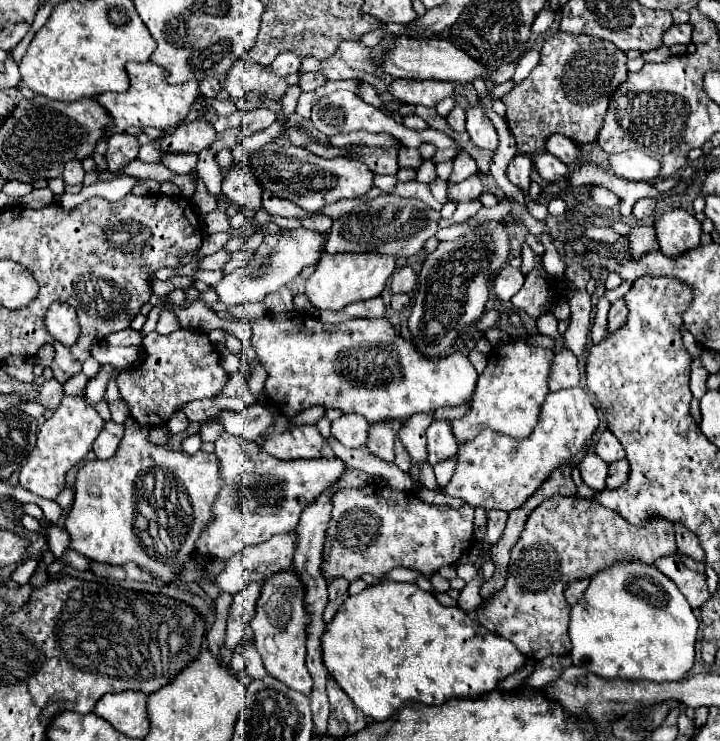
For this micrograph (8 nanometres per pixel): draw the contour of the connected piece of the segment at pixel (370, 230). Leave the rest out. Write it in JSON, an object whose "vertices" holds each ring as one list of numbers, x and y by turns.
{"vertices":[[380,195,360,209,334,221,328,237,328,253,392,253,410,257,436,235,440,213,430,209,420,199,404,199,396,195]]}

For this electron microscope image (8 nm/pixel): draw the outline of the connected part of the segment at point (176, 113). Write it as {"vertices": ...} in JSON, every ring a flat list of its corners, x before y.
{"vertices":[[130,63,128,65,130,89,124,95,98,95,96,101,108,111,112,121,140,121,140,127,172,129,182,121,194,99,200,95,198,81,186,81,180,85,168,85,164,81,164,69,152,63]]}

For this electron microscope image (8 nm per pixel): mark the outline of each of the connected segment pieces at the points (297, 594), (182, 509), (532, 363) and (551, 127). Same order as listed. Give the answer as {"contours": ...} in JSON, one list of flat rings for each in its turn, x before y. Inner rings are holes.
{"contours":[[[288,569,286,573,278,573,270,581,262,583,262,597,258,599,258,609,252,621,254,645,262,655,262,663,270,677,282,681,286,687,310,695,312,677,306,669,306,621,308,613,304,609,304,587,298,575]],[[126,419,126,421,124,421,124,425,126,425,126,433,124,433,124,437,122,437,120,447,118,447,118,451,116,451,116,455,114,455,114,457,110,457,110,459,106,459,106,461,94,459,94,463,90,463,90,461,88,461,88,463,84,463,84,465,80,467,80,471,78,471,78,475,76,475,76,497,74,497,74,503,72,503,70,513,68,513,68,515,66,515,66,519,64,519,64,531,70,535,70,549,74,549,74,551,82,553,84,557,90,557,92,561,102,561,102,563,110,563,110,565,136,563,142,571,150,573,152,577,162,579,162,581,166,581,166,583,174,583,174,581,176,581,176,577,184,571,184,563,186,563,186,561,190,561,190,555,192,555,192,551,194,551,194,543,196,543,196,539,198,539,198,537,200,537,200,533,206,529,206,525,214,519,212,505,214,505,214,501,216,501,216,497,218,497,218,493,220,493,220,489,222,489,222,483,224,483,224,479,222,479,222,475,220,475,220,463,218,463,218,457,216,457,214,453,198,451,198,453,194,453,194,457,182,457,182,453,172,453,172,451,158,449,158,447,154,447,154,445,148,445,149,428,147,426,143,427,138,425,134,419],[154,467,166,469,166,475,170,477,170,479,168,479,168,485,170,485,170,505,174,507,174,515,170,513,170,517,174,517,174,521,170,521,170,523,168,523,168,519,160,519,160,517,158,517,158,513,154,513,154,507,140,507,140,503,134,503,136,479,138,479,142,473,152,471]],[[522,337,512,339,504,347,494,347,488,355,488,365,484,373,478,377,470,411,460,419,450,421,456,441,472,441,484,429,492,429,514,439,526,439,538,421,538,409,542,401,550,393,546,377,552,357,554,355,550,349,530,347,524,343]],[[556,33,544,41,540,57,540,63,532,69,532,73,502,97,502,103,506,105,506,121,516,137,516,149,524,155,540,153,542,141,546,141,550,133,562,133,578,143,594,143,598,139,598,129,608,109,612,91,626,81,626,55,616,45,610,45,610,41,594,39,592,45,592,37]]]}

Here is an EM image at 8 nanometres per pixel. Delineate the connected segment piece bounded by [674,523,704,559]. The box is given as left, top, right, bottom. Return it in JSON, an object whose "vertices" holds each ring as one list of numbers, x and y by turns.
{"vertices":[[676,523,674,533,676,533,676,545,680,555,688,555,692,559,704,559,702,547,698,545,698,539,694,537,694,533,690,533,690,529,684,529,684,525]]}

